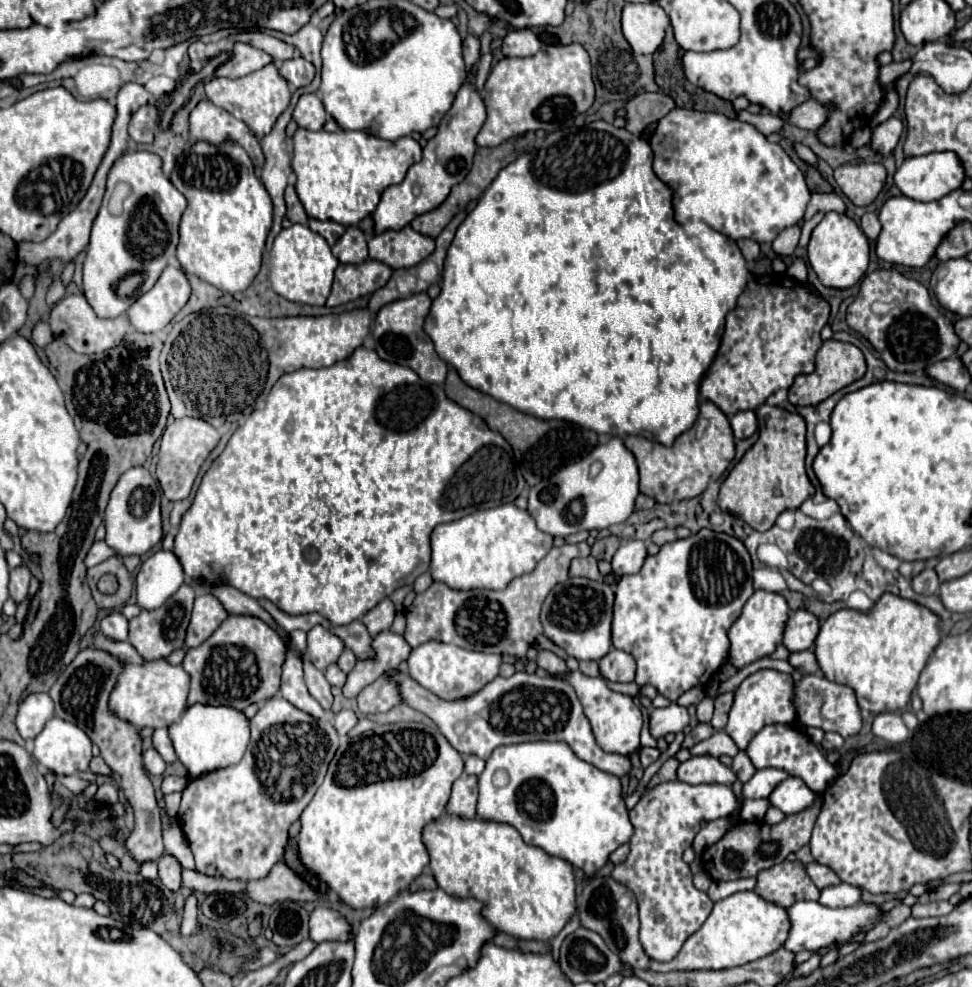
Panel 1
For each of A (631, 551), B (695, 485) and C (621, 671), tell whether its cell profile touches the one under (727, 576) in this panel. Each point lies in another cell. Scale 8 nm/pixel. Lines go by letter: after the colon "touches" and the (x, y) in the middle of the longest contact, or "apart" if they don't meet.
A: touches (638, 570)
B: apart
C: touches (631, 656)

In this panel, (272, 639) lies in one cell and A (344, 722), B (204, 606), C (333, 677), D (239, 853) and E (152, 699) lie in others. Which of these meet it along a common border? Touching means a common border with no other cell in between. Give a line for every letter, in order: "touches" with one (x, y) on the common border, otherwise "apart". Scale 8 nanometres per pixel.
A: apart
B: touches (209, 635)
C: apart
D: touches (269, 698)
E: touches (189, 682)

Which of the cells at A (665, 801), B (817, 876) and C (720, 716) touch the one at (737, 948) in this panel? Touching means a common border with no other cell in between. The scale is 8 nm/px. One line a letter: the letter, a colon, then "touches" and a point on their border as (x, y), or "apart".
A: touches (686, 938)
B: apart
C: apart

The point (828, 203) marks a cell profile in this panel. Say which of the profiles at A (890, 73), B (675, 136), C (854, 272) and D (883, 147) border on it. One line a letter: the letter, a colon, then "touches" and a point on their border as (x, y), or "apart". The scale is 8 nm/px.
A: apart
B: touches (807, 205)
C: touches (834, 211)
D: apart

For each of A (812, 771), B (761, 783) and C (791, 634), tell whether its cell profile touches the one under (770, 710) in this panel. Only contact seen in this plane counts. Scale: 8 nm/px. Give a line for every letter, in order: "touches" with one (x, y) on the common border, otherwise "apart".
A: touches (765, 726)
B: apart
C: apart

